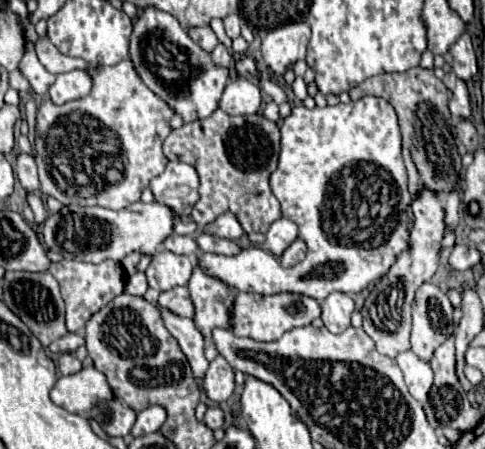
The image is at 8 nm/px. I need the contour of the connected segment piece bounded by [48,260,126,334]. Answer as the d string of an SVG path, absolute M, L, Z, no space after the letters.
M62 260L62 262L52 264L48 270L60 284L62 298L66 302L66 328L68 328L68 332L74 332L74 334L82 334L90 316L96 314L102 306L106 306L112 298L116 298L118 294L124 292L126 272L120 264L116 264L112 260L104 260L100 264Z

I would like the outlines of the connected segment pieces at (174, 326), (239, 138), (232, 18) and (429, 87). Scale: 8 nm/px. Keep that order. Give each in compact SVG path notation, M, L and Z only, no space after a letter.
M156 304L156 308L162 316L162 322L164 322L166 330L178 340L178 346L186 354L194 376L202 378L202 374L208 368L208 360L204 358L204 336L198 332L194 320L180 318L178 314L174 314L168 308L162 308L158 304Z
M220 108L204 118L184 124L164 140L168 160L192 164L200 176L200 200L192 208L192 220L210 224L222 212L234 212L246 232L266 232L282 216L280 202L268 186L270 174L278 166L280 130L262 114L228 116Z
M238 14L226 16L226 18L224 18L224 28L226 28L226 34L228 34L230 38L240 36L240 18L238 18Z
M416 66L406 72L378 74L366 78L362 84L350 90L352 100L360 100L366 94L386 98L394 106L400 120L402 144L410 148L424 186L428 186L434 192L452 190L456 186L456 178L460 174L462 164L454 144L454 132L452 132L454 118L448 110L448 88L442 84L442 80L434 76L434 70Z

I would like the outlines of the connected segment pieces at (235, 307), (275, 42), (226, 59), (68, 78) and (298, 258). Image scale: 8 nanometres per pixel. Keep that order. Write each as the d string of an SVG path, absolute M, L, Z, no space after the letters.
M238 292L230 308L230 328L236 336L246 336L258 342L274 342L292 328L312 324L312 320L316 320L318 316L320 316L320 304L310 296L302 296L294 292L280 292L270 296Z
M294 22L270 30L262 40L262 58L272 70L272 74L284 76L284 72L296 60L304 60L308 40L310 26L304 22Z
M218 44L218 46L210 52L210 58L214 60L214 64L218 64L218 66L222 66L222 68L230 68L230 64L232 64L232 56L228 54L228 50L226 50L222 44Z
M72 70L66 74L58 74L56 82L50 86L48 96L54 104L66 104L76 98L84 98L92 88L92 80L84 70Z
M298 238L298 240L294 240L294 242L286 248L286 252L282 254L280 262L282 262L284 268L290 268L290 266L302 262L302 260L304 260L304 254L306 254L306 244Z

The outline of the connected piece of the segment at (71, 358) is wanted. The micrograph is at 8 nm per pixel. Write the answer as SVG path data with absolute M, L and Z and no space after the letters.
M64 352L58 358L58 368L60 368L60 372L64 376L68 376L68 374L74 374L74 372L80 372L82 370L82 362L72 352Z

